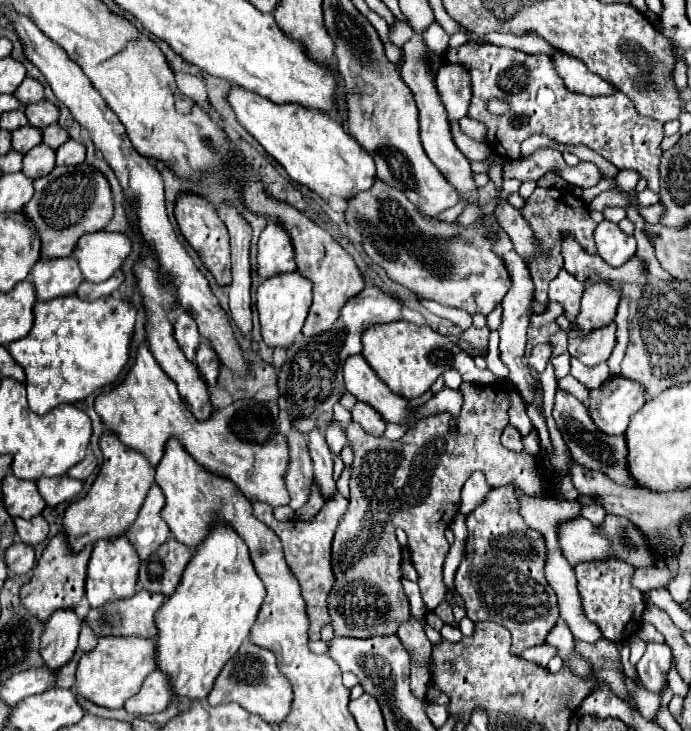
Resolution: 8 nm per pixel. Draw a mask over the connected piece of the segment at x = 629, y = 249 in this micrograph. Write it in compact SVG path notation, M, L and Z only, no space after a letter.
M602 221L594 233L598 255L610 265L620 267L636 253L636 239L632 235L624 235L616 223Z

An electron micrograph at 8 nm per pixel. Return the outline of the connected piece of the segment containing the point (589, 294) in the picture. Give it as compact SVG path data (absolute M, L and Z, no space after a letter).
M592 283L584 287L584 295L580 299L580 313L576 315L576 321L568 321L566 315L560 315L556 323L568 333L572 327L580 329L582 333L596 331L600 327L606 327L606 323L612 323L618 301L620 301L620 287L608 285L608 283Z

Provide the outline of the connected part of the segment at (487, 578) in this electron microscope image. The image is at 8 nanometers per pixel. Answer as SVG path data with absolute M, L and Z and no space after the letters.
M513 485L491 488L484 503L466 517L468 539L454 581L454 589L466 605L466 617L504 625L512 633L514 655L542 645L558 619L556 593L544 577L544 539L524 523L519 510Z

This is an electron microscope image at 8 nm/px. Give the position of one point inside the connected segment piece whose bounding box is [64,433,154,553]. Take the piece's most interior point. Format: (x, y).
(112, 504)

